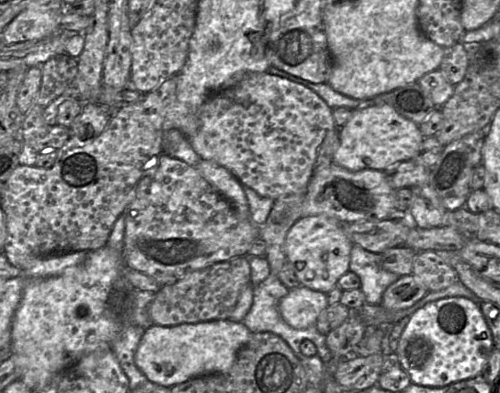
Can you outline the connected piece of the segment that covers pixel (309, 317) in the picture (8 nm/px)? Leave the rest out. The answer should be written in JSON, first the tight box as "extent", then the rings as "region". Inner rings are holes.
{"extent":[279,286,328,329],"region":[[[298,286],[279,302],[283,320],[295,329],[306,329],[317,322],[319,314],[328,306],[327,294]]]}

